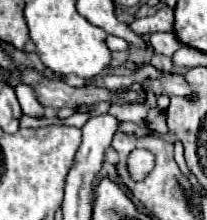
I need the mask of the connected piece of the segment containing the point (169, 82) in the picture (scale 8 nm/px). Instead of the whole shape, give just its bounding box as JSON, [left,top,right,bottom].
[149,74,191,98]

